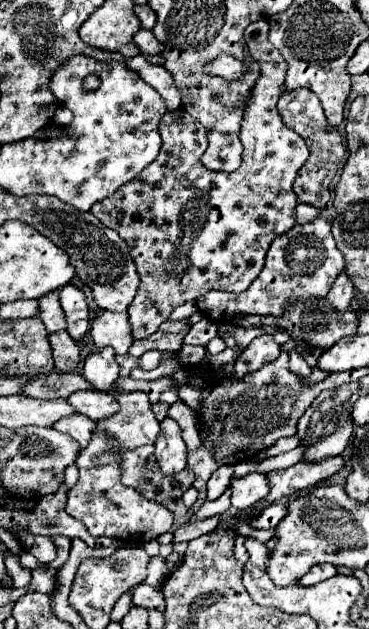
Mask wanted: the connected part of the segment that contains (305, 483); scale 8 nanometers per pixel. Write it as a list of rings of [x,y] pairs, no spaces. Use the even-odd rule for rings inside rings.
[[[342,457],[336,459],[326,459],[324,463],[296,463],[288,469],[280,471],[270,471],[268,481],[270,481],[270,493],[264,503],[258,503],[252,513],[258,513],[262,507],[266,507],[270,501],[282,497],[282,495],[294,495],[302,487],[312,487],[322,479],[328,479],[336,471],[340,471],[344,465]]]

